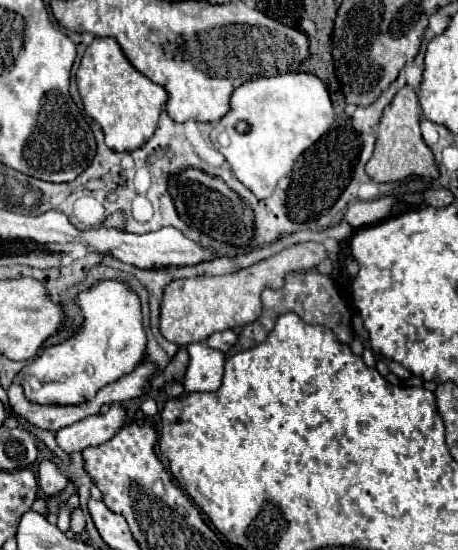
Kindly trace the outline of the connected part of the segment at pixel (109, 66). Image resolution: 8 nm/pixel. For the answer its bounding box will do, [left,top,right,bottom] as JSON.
[76,38,168,152]

